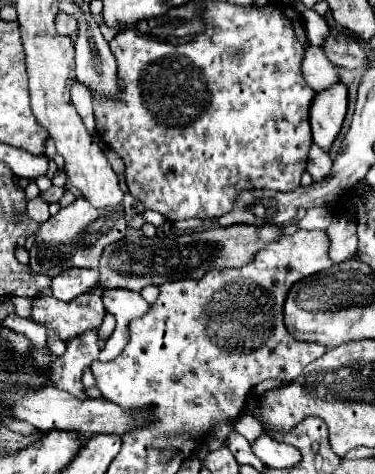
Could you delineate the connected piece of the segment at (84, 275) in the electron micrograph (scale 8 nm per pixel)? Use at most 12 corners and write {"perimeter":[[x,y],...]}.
{"perimeter":[[71,269],[53,277],[53,297],[73,301],[97,287],[97,273]]}

